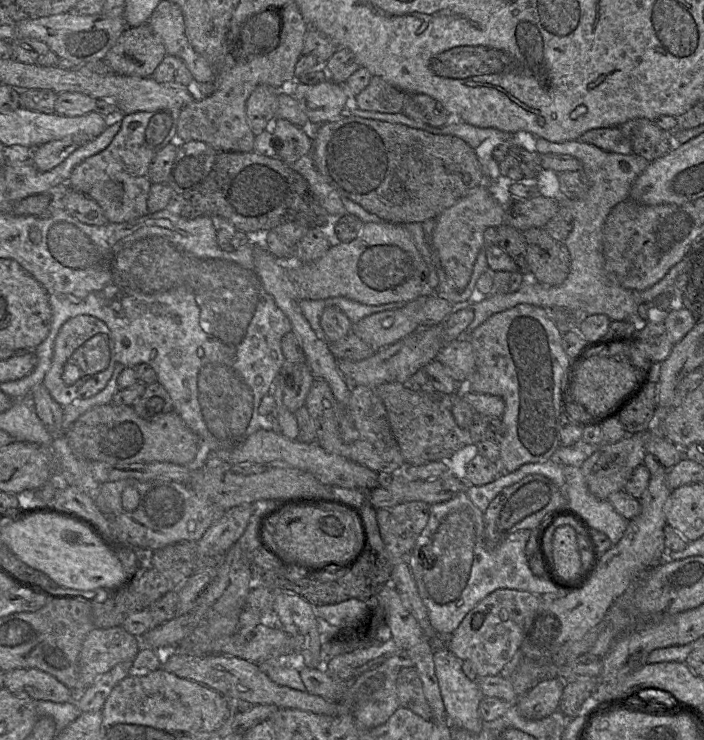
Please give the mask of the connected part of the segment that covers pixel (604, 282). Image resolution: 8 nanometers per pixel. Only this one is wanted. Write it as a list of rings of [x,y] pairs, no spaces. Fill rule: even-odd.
[[[539,138],[536,152],[543,154],[571,155],[582,163],[582,169],[589,181],[587,194],[579,199],[572,200],[565,196],[558,199],[560,207],[567,207],[573,215],[573,228],[563,242],[570,254],[570,271],[565,281],[558,286],[545,286],[540,283],[522,284],[512,293],[491,293],[488,296],[475,296],[470,302],[474,311],[474,319],[469,324],[462,338],[479,327],[492,315],[513,308],[519,304],[530,304],[545,309],[565,308],[579,317],[594,314],[604,314],[612,321],[638,321],[637,308],[641,303],[651,302],[664,293],[667,288],[673,287],[675,279],[685,272],[686,256],[674,265],[667,274],[656,284],[641,292],[622,287],[615,281],[606,268],[603,252],[603,227],[610,211],[621,201],[629,198],[632,184],[636,178],[647,168],[649,161],[636,154],[619,154],[602,150],[601,148],[577,140],[563,143],[550,142]],[[621,162],[628,164],[628,170],[621,167]]]

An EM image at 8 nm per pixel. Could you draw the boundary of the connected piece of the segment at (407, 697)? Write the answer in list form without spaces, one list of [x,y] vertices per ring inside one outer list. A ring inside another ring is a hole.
[[[414,667],[402,668],[396,680],[399,705],[427,721],[431,721],[432,712],[425,698],[422,681]]]

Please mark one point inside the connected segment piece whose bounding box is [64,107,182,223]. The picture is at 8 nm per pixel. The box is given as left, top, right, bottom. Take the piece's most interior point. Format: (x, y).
(127, 159)

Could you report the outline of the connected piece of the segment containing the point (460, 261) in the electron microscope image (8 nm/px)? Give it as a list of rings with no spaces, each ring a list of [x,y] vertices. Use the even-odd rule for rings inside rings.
[[[488,183],[472,188],[453,206],[445,209],[436,218],[431,236],[431,249],[436,251],[449,285],[456,291],[463,291],[468,285],[476,258],[485,247],[484,231],[489,227],[498,228],[504,224],[502,206],[494,199]]]

